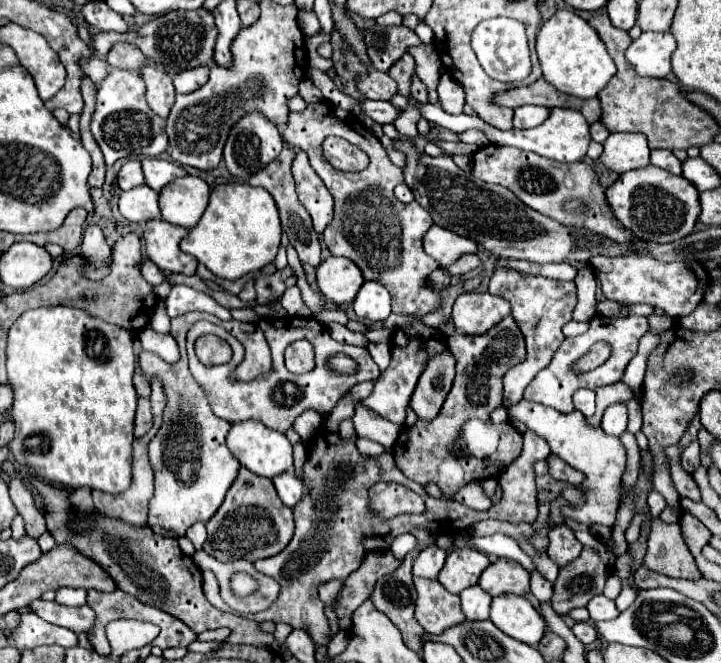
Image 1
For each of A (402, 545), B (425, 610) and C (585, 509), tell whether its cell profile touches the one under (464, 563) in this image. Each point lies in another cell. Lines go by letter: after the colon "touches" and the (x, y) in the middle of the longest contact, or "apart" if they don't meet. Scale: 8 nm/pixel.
A: apart
B: touches (445, 588)
C: apart

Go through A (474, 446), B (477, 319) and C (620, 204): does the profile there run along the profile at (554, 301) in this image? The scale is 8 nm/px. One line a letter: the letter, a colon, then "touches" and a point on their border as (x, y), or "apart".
A: touches (516, 363)
B: touches (502, 297)
C: apart

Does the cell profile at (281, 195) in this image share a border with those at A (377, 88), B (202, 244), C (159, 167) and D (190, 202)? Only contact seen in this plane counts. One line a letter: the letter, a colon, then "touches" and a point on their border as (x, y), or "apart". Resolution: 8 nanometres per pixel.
A: apart
B: touches (273, 199)
C: apart
D: apart

